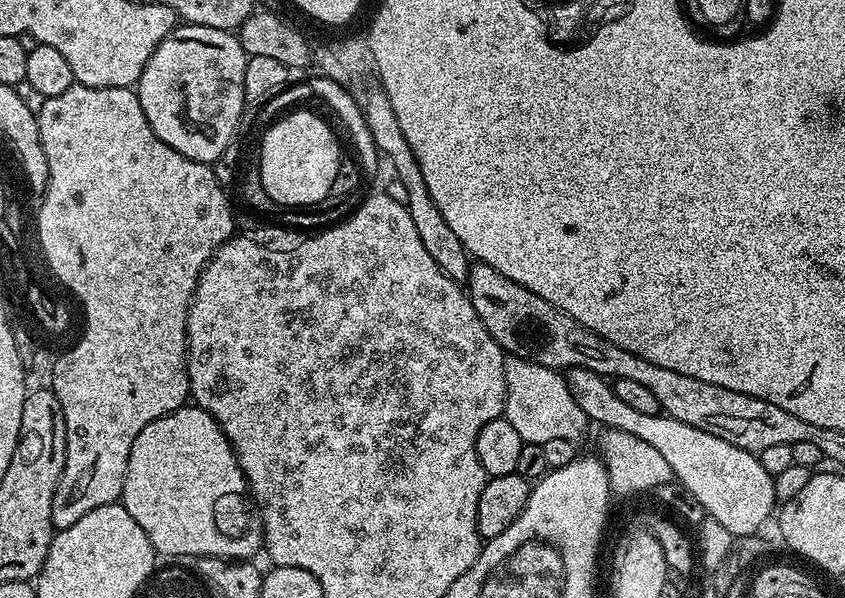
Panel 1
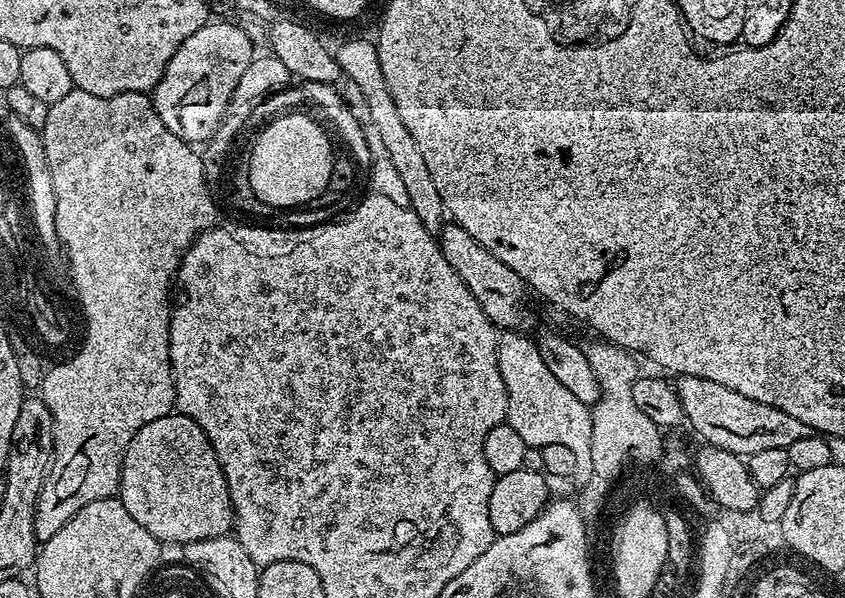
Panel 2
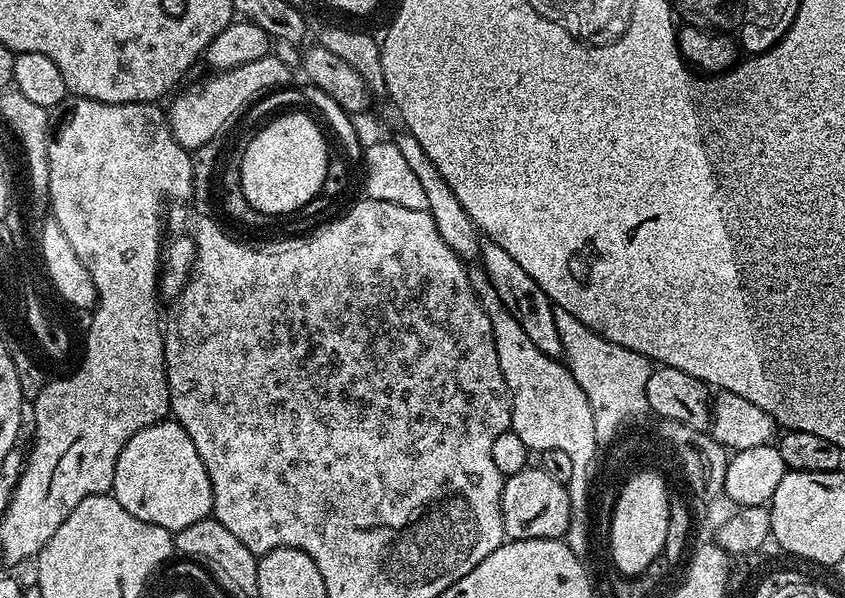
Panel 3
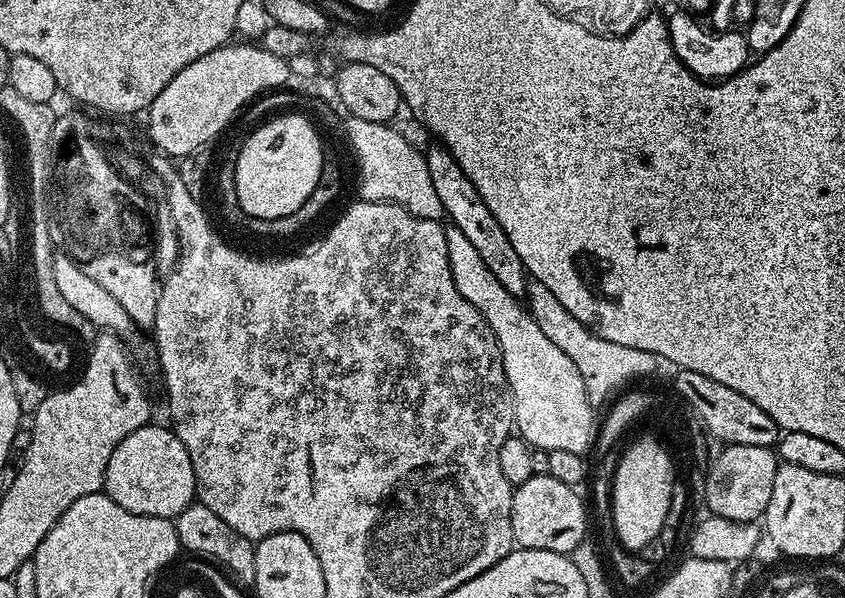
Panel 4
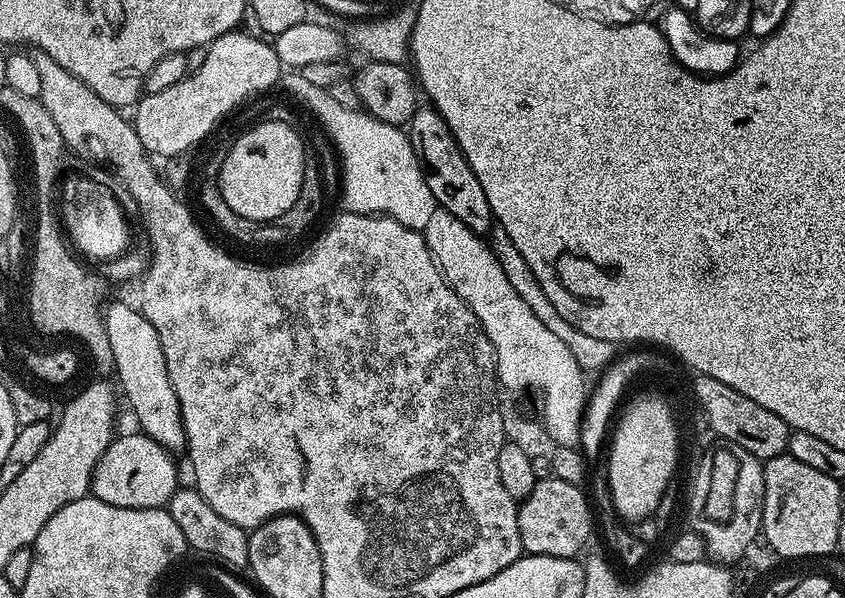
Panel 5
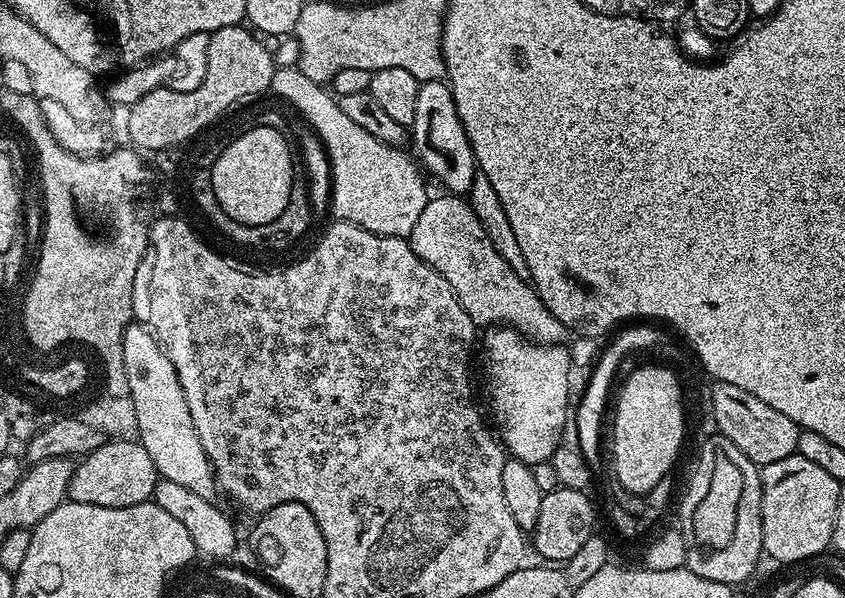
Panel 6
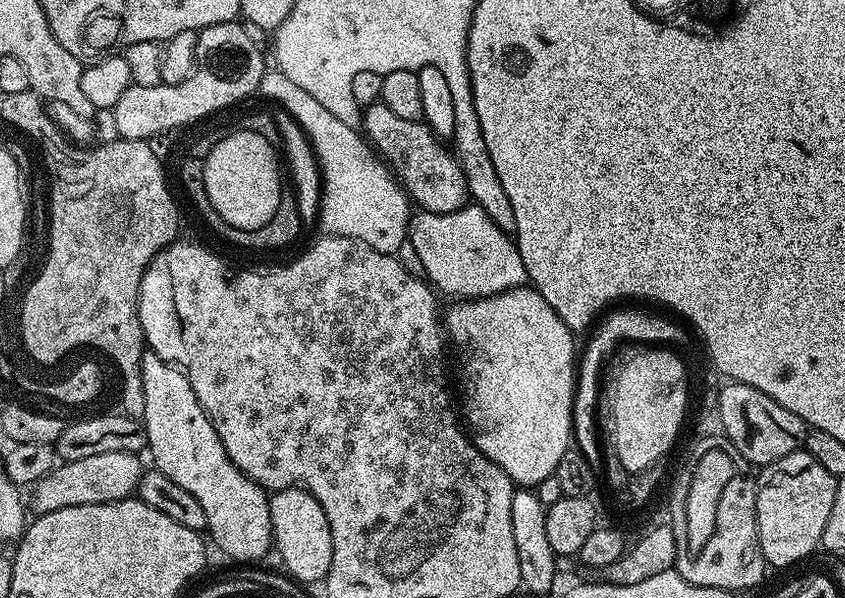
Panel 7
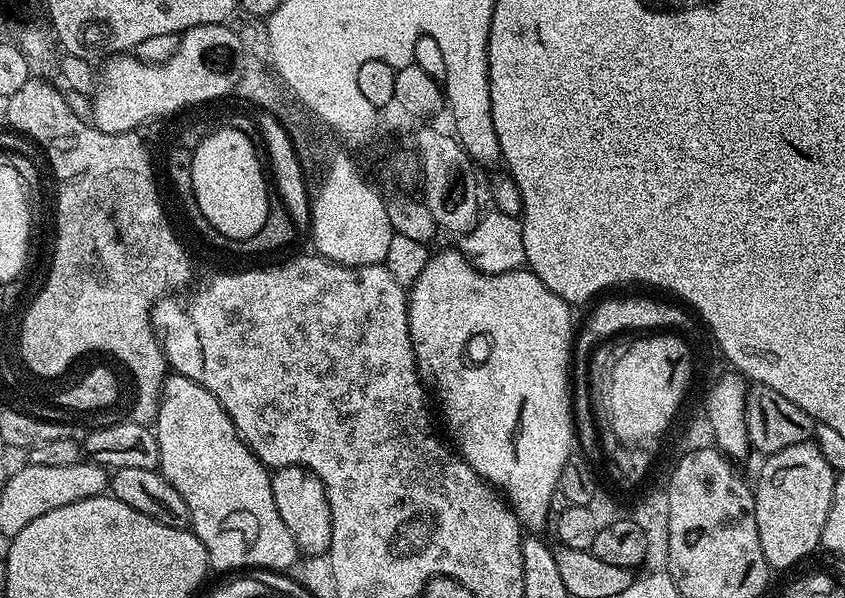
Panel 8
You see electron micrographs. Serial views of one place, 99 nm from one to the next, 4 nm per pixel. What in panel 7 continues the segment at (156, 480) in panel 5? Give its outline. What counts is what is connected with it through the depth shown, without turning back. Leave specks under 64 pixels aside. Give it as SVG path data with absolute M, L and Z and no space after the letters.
M112 452L91 455L78 461L57 463L52 471L45 474L34 485L36 491L36 512L43 514L62 510L66 506L94 506L106 502L127 500L140 484L142 467L137 453Z

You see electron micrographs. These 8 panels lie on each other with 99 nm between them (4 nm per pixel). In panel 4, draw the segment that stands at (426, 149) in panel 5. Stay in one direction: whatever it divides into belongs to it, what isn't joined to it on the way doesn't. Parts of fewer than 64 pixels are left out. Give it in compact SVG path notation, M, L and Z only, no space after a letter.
M435 146L425 155L426 166L429 168L430 179L434 182L435 193L441 206L444 208L444 216L449 220L451 227L462 230L462 235L474 245L474 250L478 250L478 255L482 257L482 262L486 262L486 267L510 290L510 294L517 298L523 297L528 289L530 278L522 266L522 258L518 258L518 253L514 251L514 246L510 246L510 238L502 226L498 226L498 218L490 214L486 202L482 202L482 194L466 178L466 174L456 164L456 159L450 155L447 148Z

